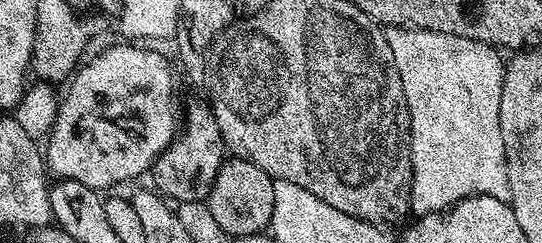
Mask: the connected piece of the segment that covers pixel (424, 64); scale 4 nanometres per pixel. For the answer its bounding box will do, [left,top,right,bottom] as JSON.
[384,27,509,216]

